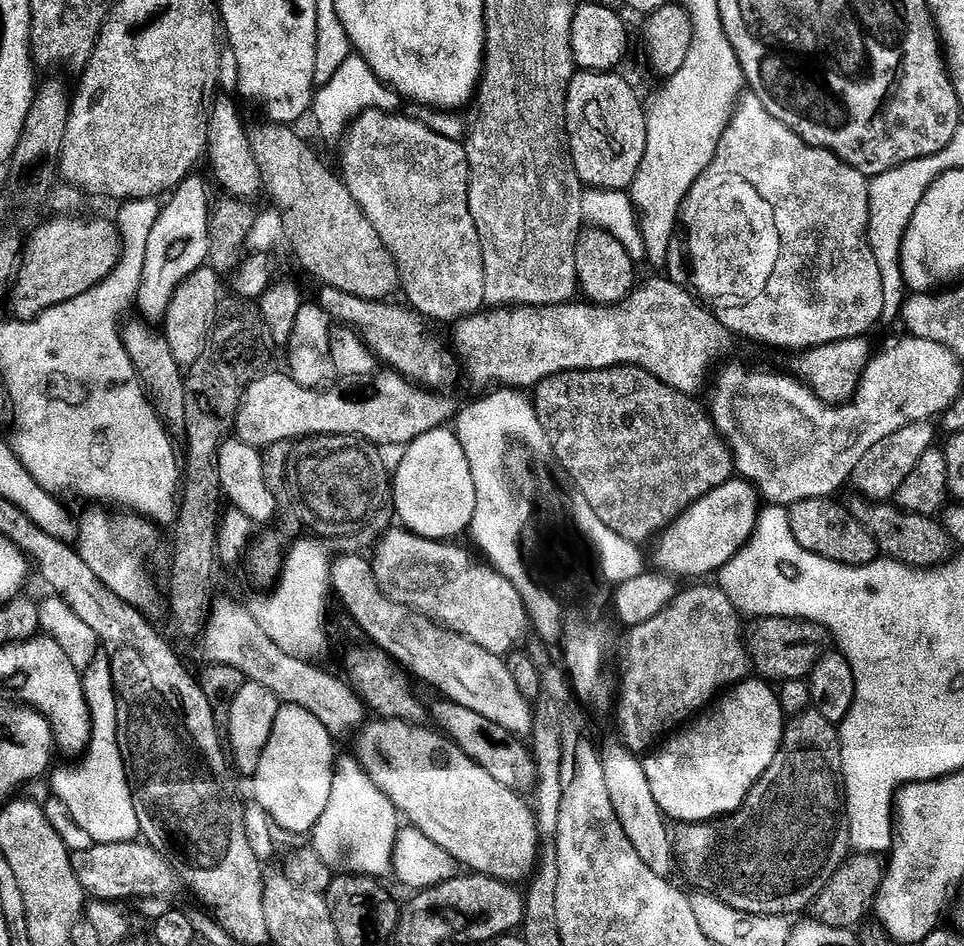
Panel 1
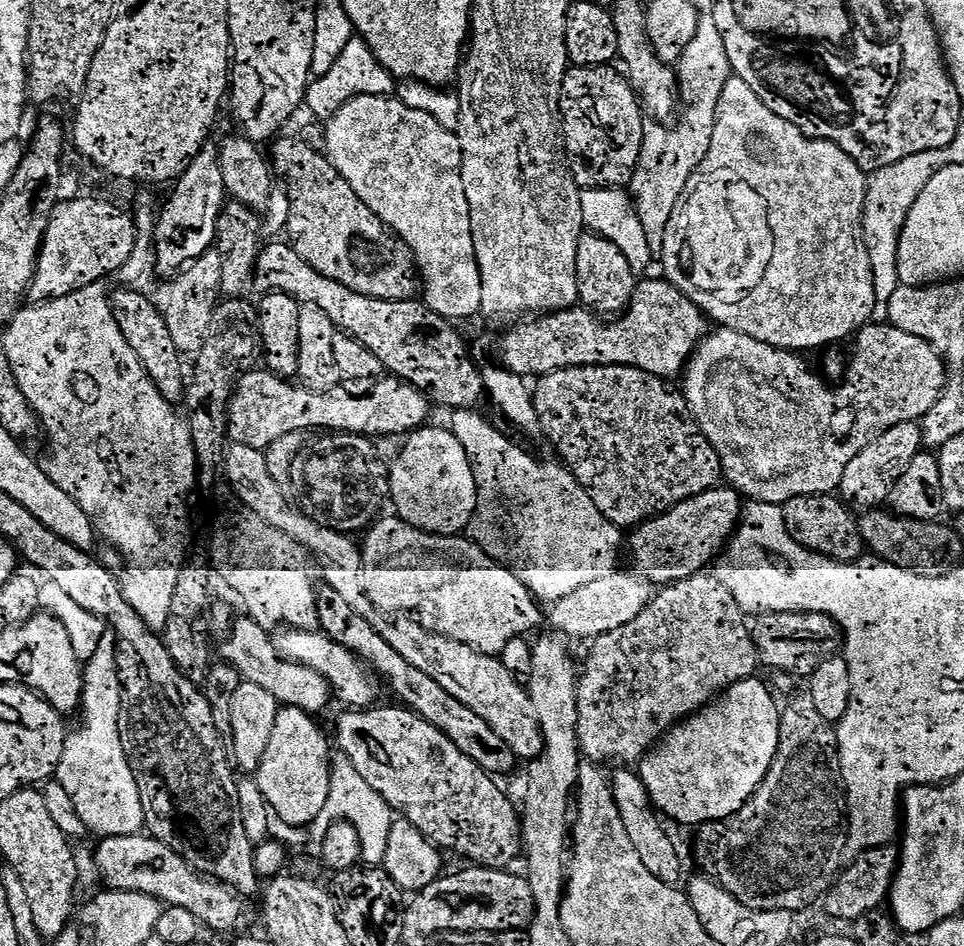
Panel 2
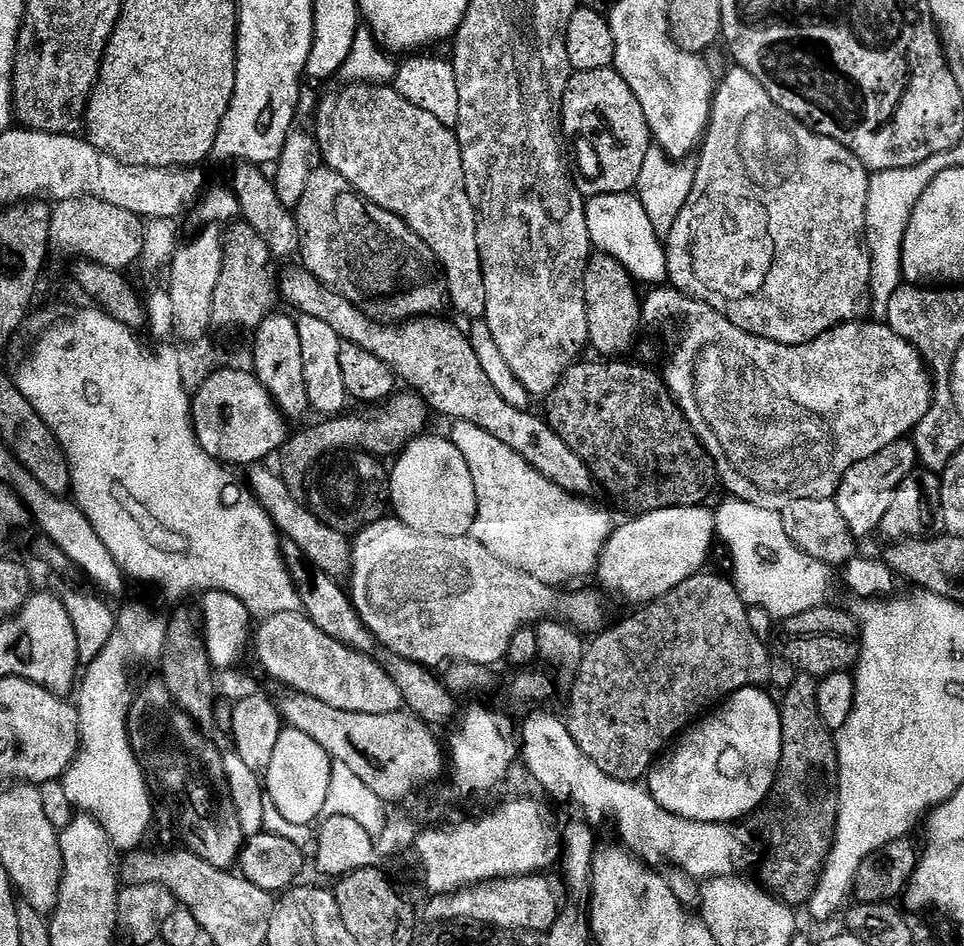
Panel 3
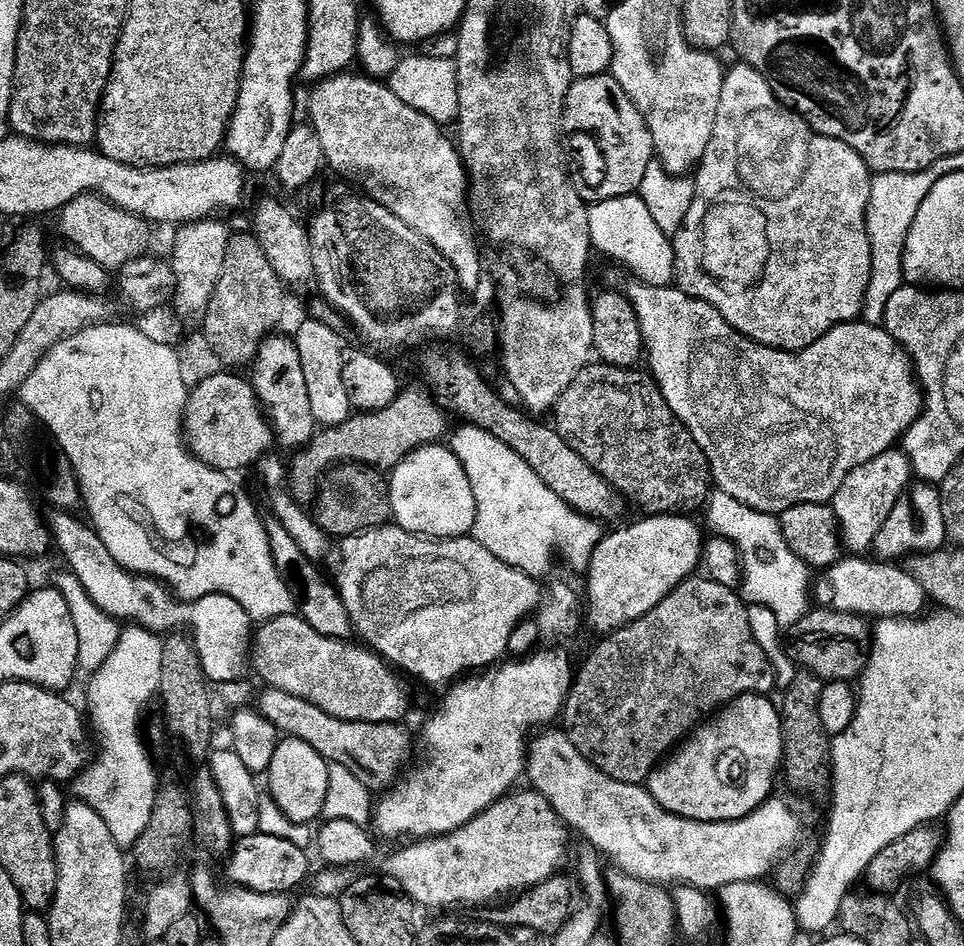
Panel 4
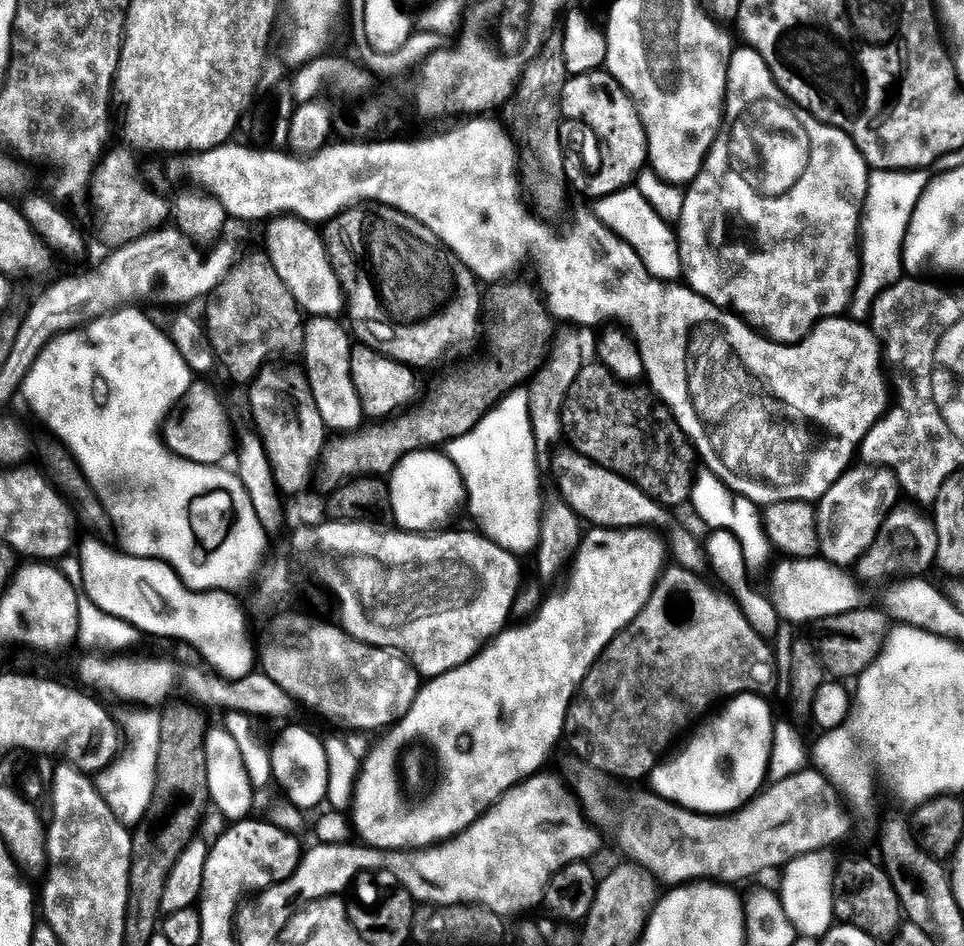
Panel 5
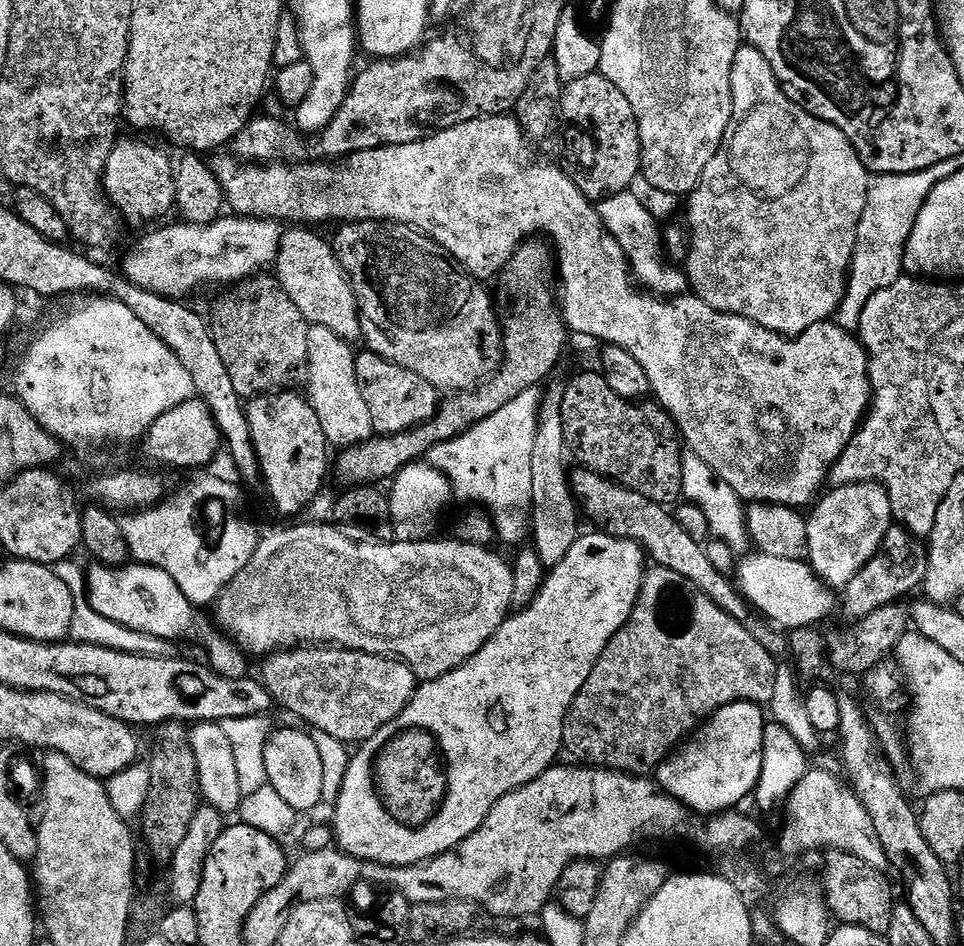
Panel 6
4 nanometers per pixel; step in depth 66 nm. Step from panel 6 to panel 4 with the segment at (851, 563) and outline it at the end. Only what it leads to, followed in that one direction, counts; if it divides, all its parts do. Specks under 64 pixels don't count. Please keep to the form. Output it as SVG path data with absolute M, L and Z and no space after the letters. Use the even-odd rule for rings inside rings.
M899 451L896 456L887 456L884 452L881 456L876 456L876 464L868 463L868 468L864 468L864 472L856 472L852 480L846 480L848 484L842 480L839 481L839 484L844 487L844 492L838 488L835 489L830 507L839 525L838 532L842 537L843 547L849 553L864 554L871 549L882 518L887 516L896 505L896 501L901 499L903 492L900 491L904 488L904 479L907 476L910 476L907 455Z

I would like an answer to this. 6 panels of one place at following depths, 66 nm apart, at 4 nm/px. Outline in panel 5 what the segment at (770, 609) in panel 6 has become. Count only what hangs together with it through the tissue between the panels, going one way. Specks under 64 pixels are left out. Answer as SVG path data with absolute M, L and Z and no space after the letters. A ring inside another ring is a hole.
M809 557L806 560L784 560L776 570L774 578L774 603L781 617L788 623L800 624L827 617L836 617L838 614L850 613L863 607L863 585L859 579L848 572L845 567L830 563L821 557Z

